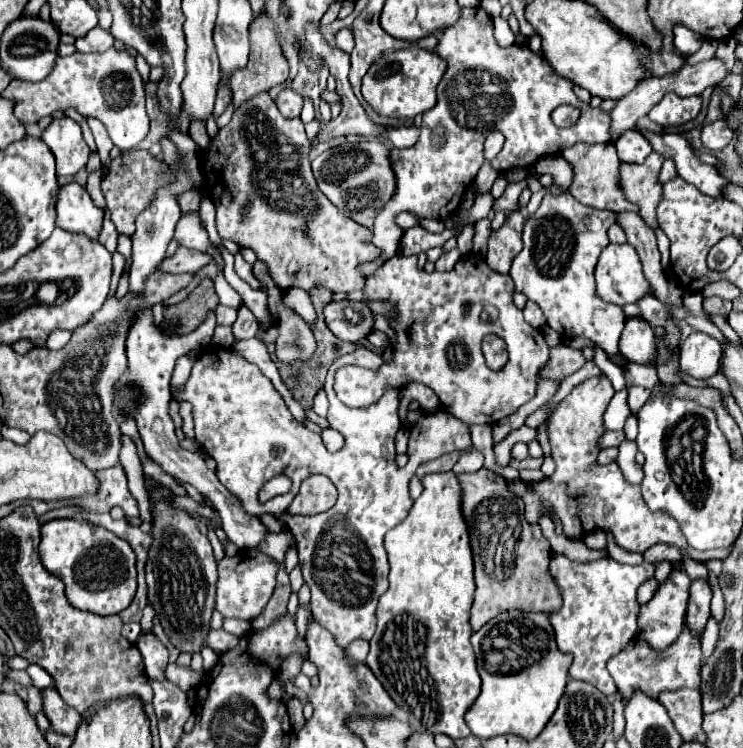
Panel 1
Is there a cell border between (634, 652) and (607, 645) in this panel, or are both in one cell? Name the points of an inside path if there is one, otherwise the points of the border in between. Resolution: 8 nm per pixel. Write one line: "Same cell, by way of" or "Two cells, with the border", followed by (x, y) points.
Two cells, with the border (618, 694), (614, 679), (607, 669), (607, 663), (611, 660), (611, 657), (622, 652), (631, 641), (636, 640)

